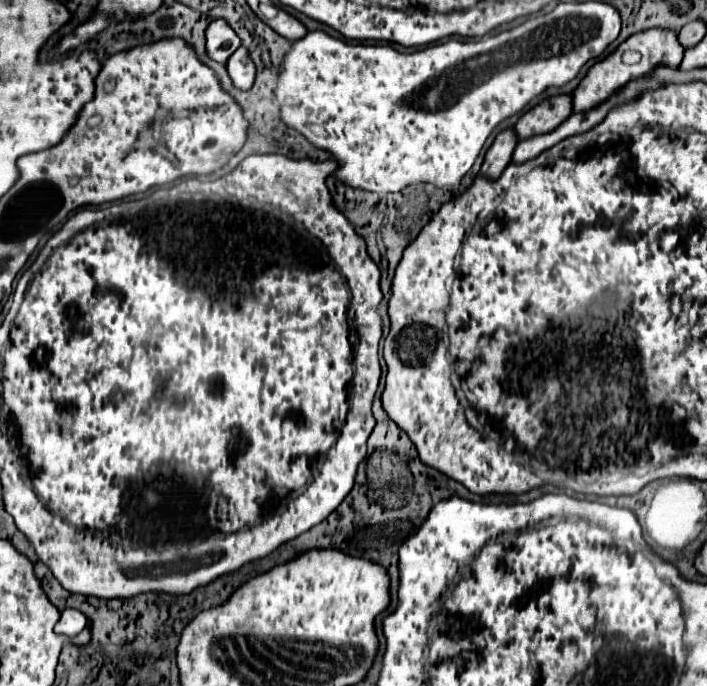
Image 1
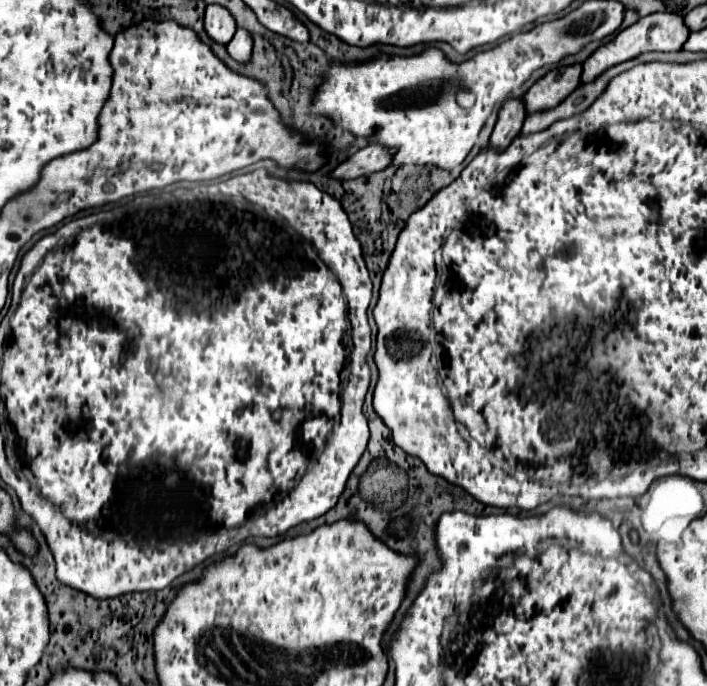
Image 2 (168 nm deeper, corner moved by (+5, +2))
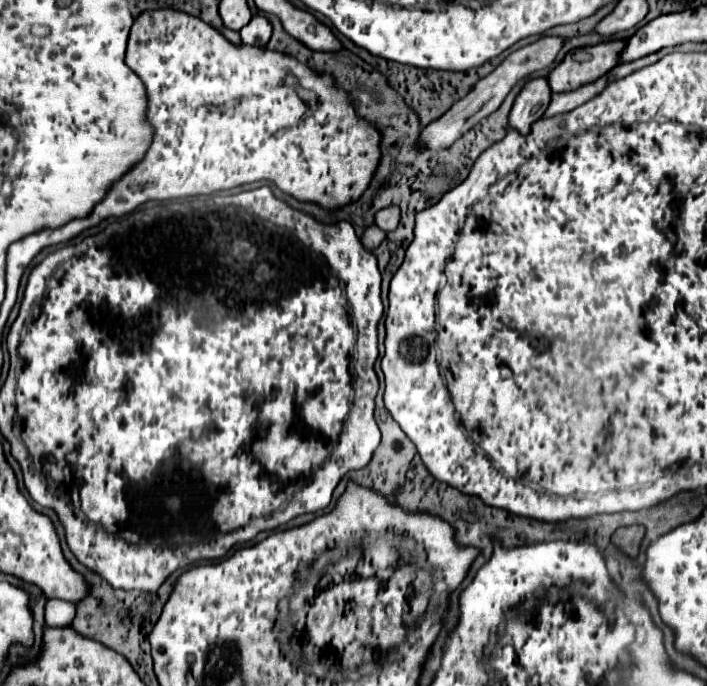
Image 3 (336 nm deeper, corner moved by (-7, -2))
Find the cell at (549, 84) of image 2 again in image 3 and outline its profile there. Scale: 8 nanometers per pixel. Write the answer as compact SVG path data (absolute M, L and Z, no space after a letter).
M608 41L594 47L572 49L564 61L548 75L552 93L574 91L606 75L616 63L626 41Z

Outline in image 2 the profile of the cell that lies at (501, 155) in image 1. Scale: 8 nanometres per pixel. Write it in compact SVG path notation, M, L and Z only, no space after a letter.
M508 99L498 111L498 121L490 137L490 147L508 147L512 139L520 133L526 119L526 107L522 99Z

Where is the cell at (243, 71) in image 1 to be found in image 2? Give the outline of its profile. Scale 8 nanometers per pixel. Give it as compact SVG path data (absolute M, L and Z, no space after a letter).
M236 29L234 37L226 47L230 57L234 57L236 61L248 61L252 55L252 35L248 35L248 31L244 29Z

